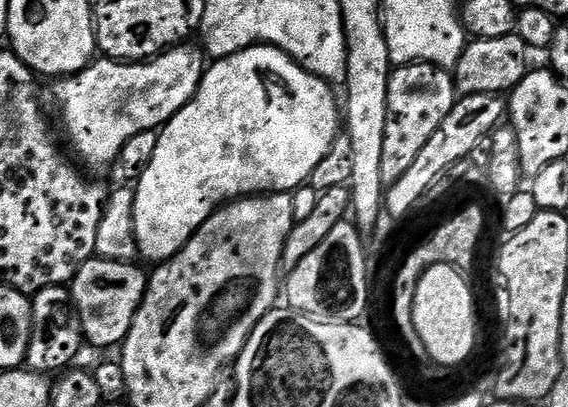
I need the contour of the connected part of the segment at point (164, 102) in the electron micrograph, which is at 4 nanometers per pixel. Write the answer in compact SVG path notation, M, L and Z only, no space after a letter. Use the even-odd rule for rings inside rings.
M189 46L171 47L148 61L118 61L101 57L84 67L78 75L56 80L57 88L54 89L53 95L57 98L58 109L61 110L61 123L65 126L66 135L64 138L67 143L69 138L68 146L71 151L73 146L74 151L72 154L86 168L109 167L112 163L114 166L121 158L123 145L127 145L127 141L131 141L135 133L157 131L164 127L171 117L175 117L179 109L183 109L193 100L193 94L199 89L201 78L205 76L207 56L200 46Z

